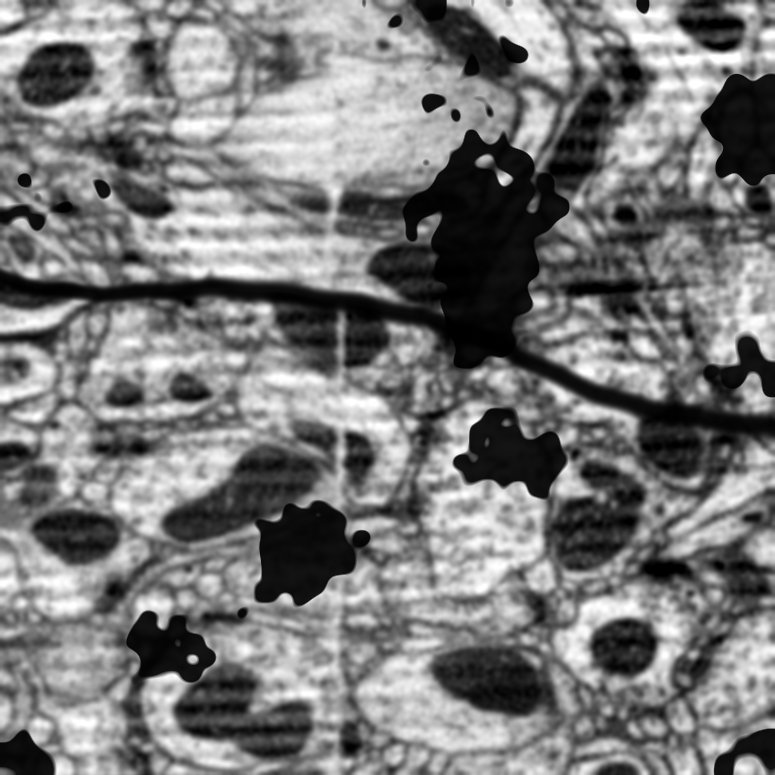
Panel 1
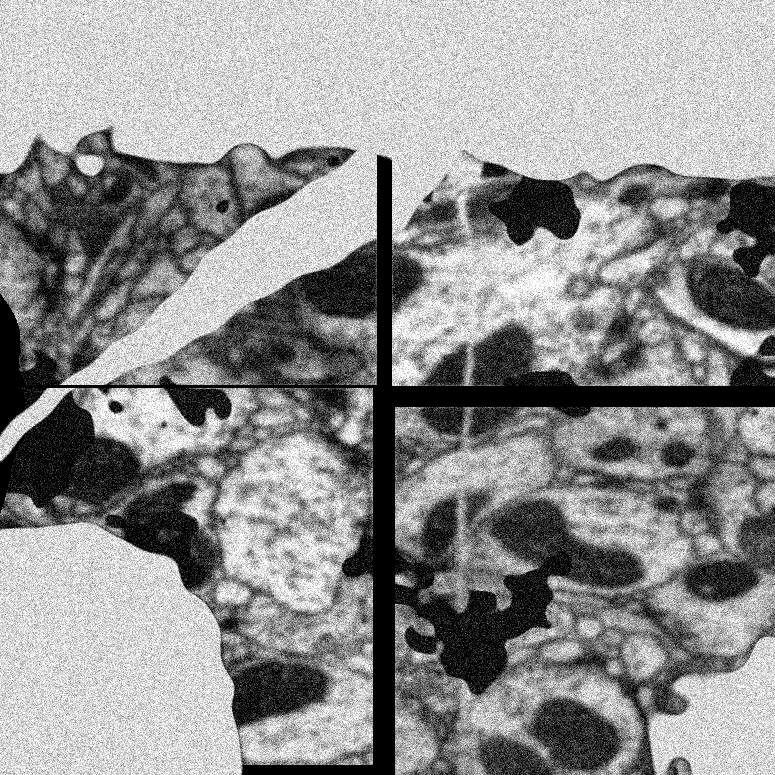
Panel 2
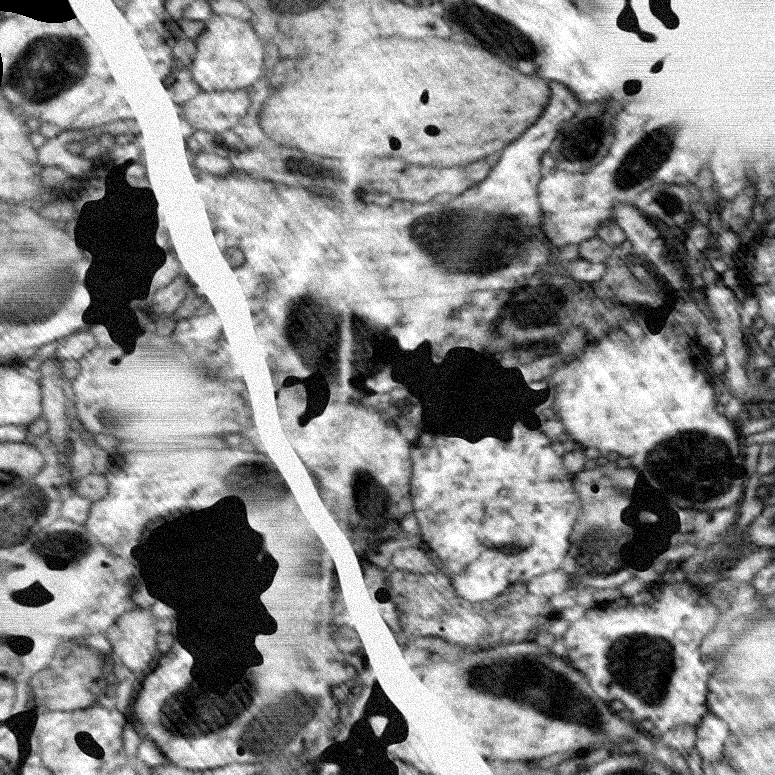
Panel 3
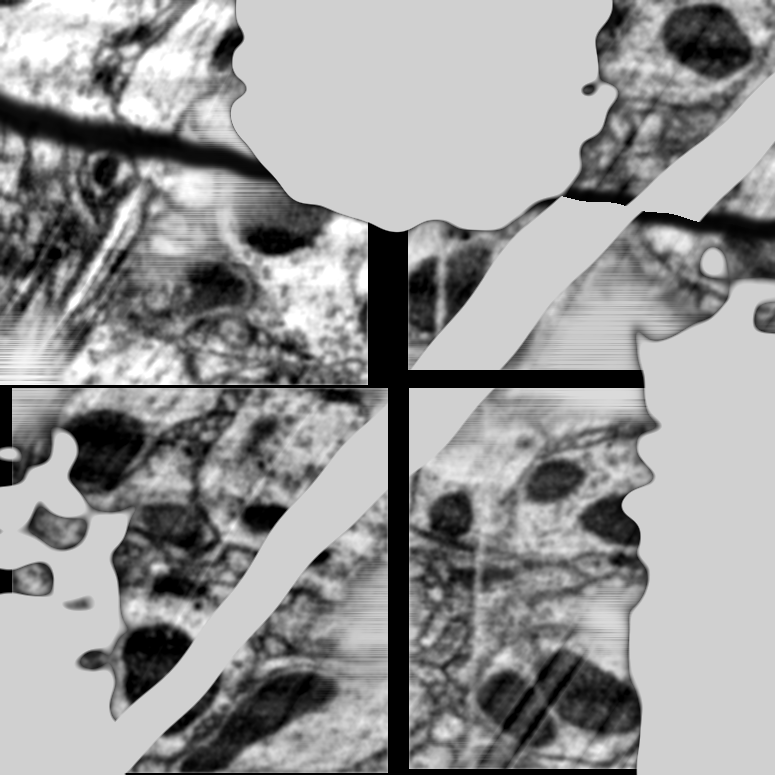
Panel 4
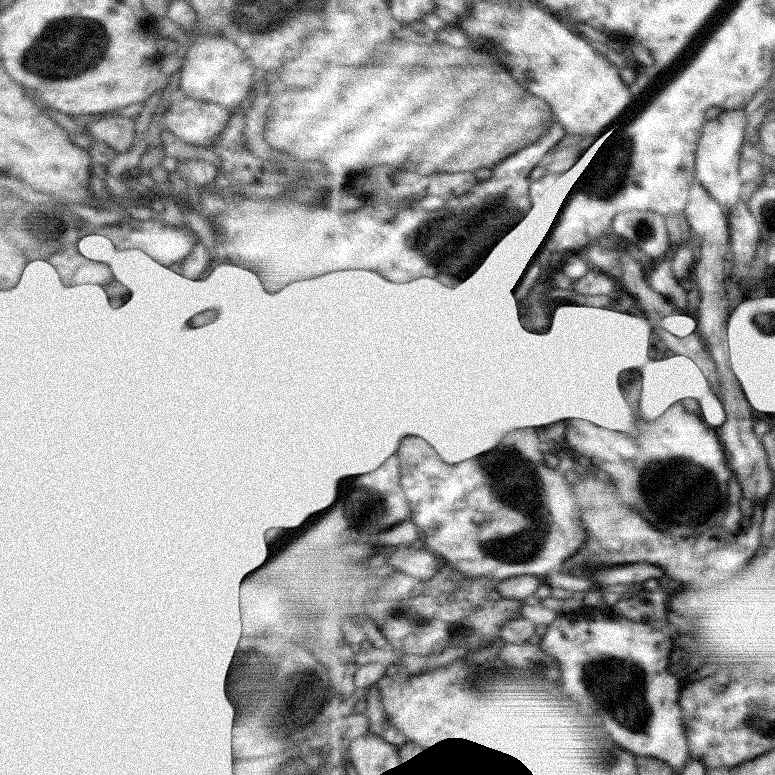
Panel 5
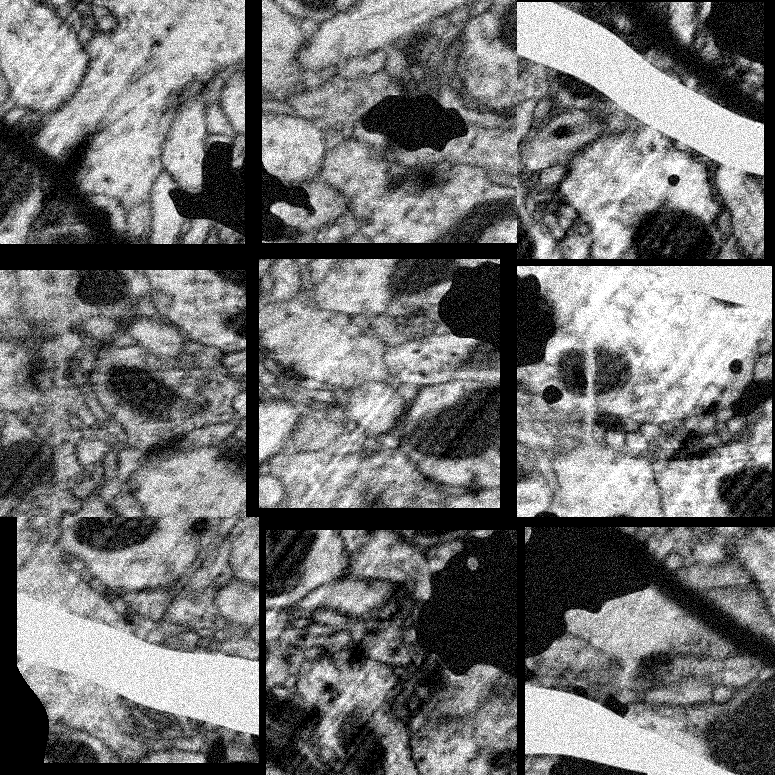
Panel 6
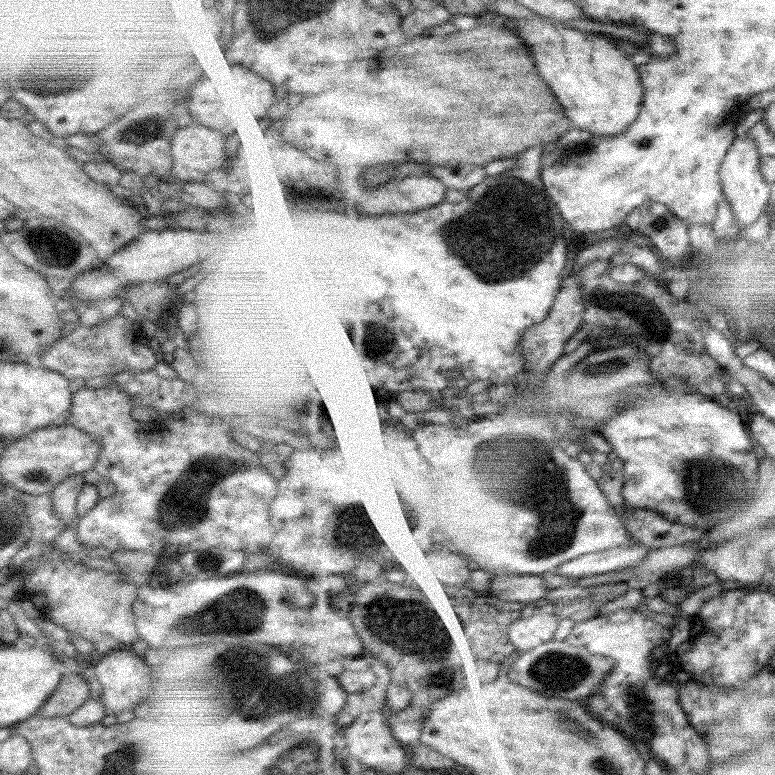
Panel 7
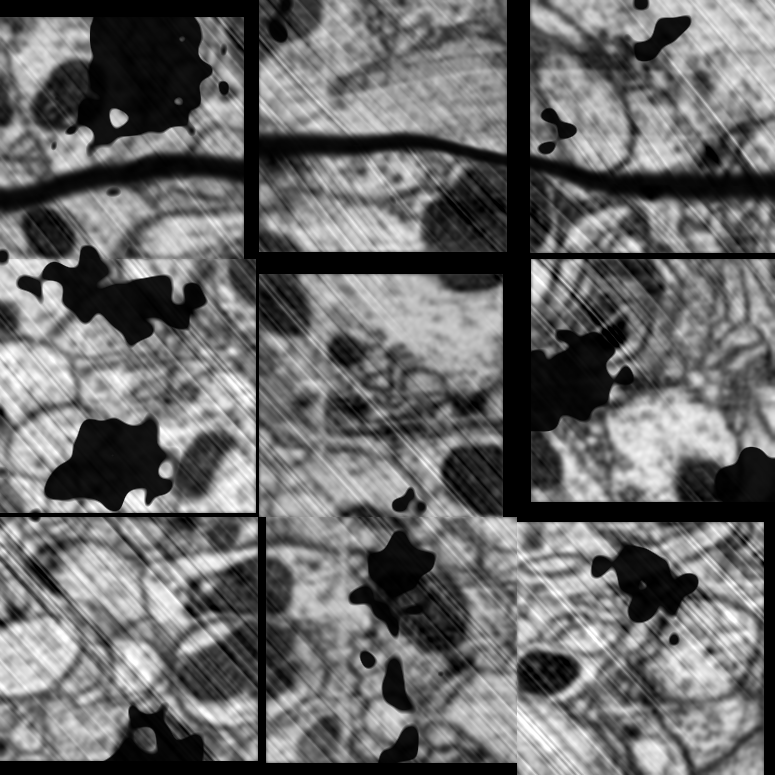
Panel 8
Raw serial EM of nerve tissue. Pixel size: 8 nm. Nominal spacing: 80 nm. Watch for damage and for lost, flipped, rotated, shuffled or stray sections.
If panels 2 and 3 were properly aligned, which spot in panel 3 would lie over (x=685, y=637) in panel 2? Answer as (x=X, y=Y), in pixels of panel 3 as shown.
(x=94, y=613)

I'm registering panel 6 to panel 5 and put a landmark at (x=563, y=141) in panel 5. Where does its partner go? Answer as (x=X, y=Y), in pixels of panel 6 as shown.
(x=17, y=111)

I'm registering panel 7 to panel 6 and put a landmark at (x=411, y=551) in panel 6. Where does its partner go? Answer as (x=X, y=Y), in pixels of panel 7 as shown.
(x=686, y=525)

